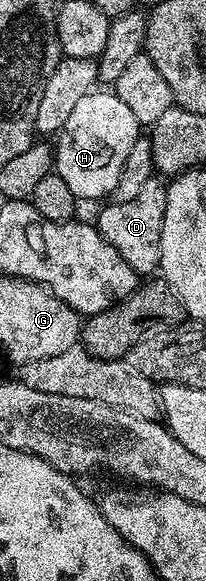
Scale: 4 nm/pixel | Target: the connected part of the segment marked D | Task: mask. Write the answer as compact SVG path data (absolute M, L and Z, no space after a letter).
M152 177L139 189L139 193L129 201L109 201L95 218L95 226L103 238L131 265L138 276L149 277L161 265L161 226L163 225L163 209L167 205L166 184L160 178Z

